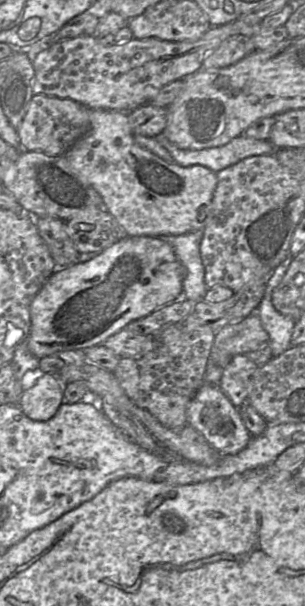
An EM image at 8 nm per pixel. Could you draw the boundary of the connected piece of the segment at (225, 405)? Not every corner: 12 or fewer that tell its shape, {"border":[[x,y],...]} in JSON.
{"border":[[204,382],[187,425],[222,455],[252,438],[219,385]]}

